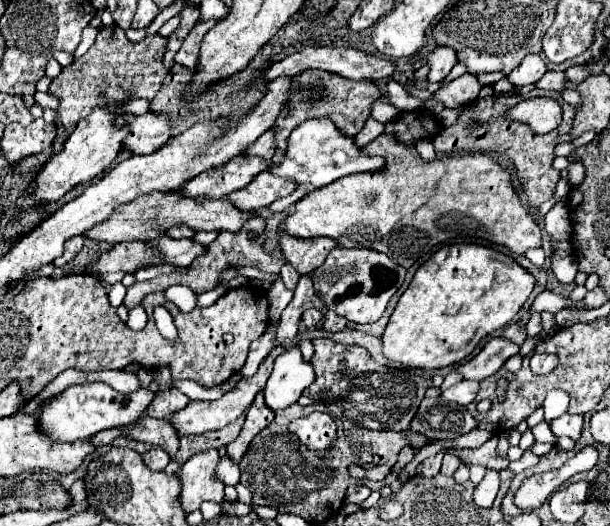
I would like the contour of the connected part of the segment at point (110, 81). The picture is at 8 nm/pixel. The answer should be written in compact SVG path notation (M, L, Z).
M116 24L110 28L100 28L96 44L82 58L76 58L70 66L62 68L62 72L50 84L48 92L60 100L58 120L68 132L72 132L76 124L102 102L120 102L130 98L144 98L150 102L170 72L170 68L166 68L162 62L164 54L166 38L160 34L146 36L140 42L130 42L124 30Z

